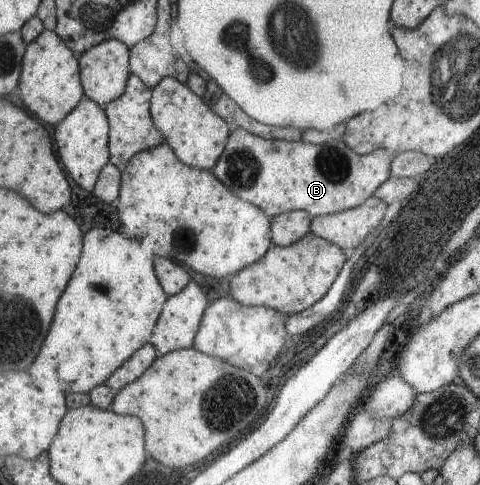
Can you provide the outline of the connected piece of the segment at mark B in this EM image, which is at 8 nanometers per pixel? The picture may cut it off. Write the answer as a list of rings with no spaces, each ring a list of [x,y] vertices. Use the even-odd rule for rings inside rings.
[[[237,127],[227,138],[225,152],[211,170],[240,200],[250,200],[268,218],[306,211],[310,216],[333,215],[366,202],[390,176],[392,151],[378,149],[359,155],[341,139],[325,143],[285,141],[255,135]]]

